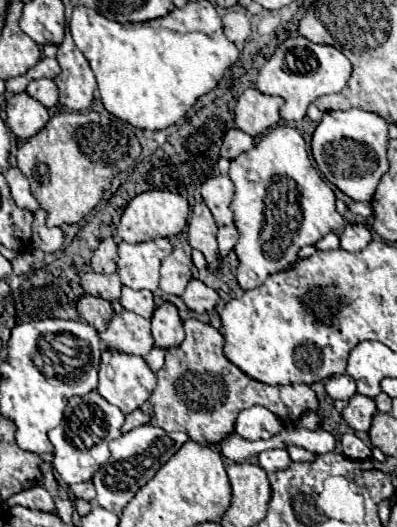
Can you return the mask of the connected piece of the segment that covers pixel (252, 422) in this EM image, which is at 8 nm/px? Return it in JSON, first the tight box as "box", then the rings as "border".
{"box":[236,405,284,441],"border":[[[254,405],[240,411],[236,419],[236,433],[246,441],[270,439],[272,435],[280,433],[280,429],[284,429],[282,419],[262,405]]]}

